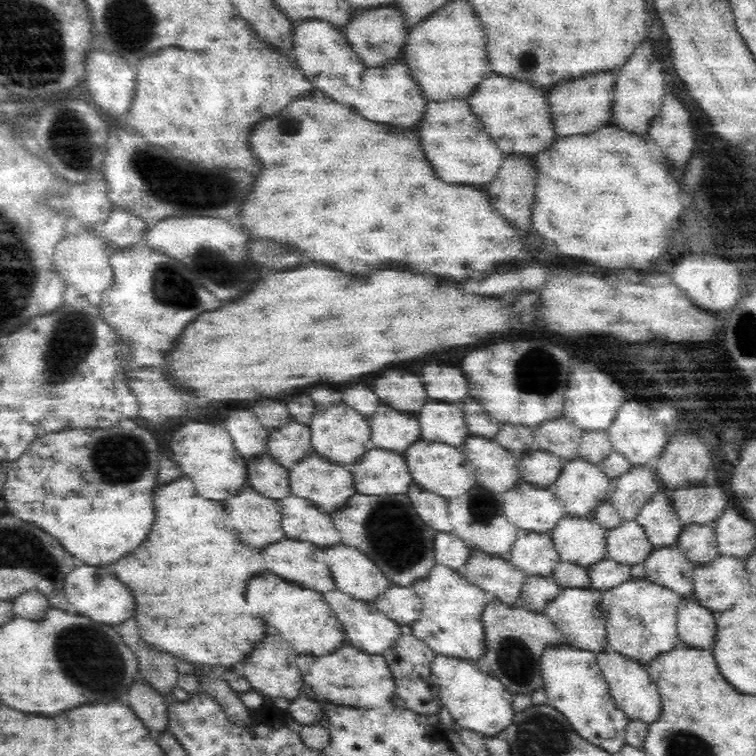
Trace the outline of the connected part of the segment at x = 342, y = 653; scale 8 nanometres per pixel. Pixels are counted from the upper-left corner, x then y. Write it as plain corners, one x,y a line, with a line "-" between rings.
349,643
322,656
298,655
297,663
307,684
313,687
316,698
322,703
331,702
354,708
378,706
394,692
392,675
383,655
362,652

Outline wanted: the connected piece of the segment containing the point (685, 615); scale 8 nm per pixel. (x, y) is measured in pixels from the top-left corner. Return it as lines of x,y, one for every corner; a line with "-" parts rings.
695,596
683,597
678,609
678,632
683,645
708,649
716,642
715,612
698,604

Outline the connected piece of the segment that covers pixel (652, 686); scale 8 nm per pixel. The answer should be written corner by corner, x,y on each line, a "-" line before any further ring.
602,652
598,654
599,665
602,674
607,680
609,695
612,697
614,704
628,717
631,721
644,723
650,726
662,716
662,697
658,690
657,684
653,682
644,668
636,663
629,662
622,655

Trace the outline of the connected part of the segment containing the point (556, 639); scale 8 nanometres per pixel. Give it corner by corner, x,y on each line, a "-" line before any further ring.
497,598
486,604
483,611
483,625
486,629
487,651
476,659
477,668
485,674
492,674
514,694
528,694
541,689
540,652
548,645
562,646
567,643
547,615
532,612
521,606
501,603

